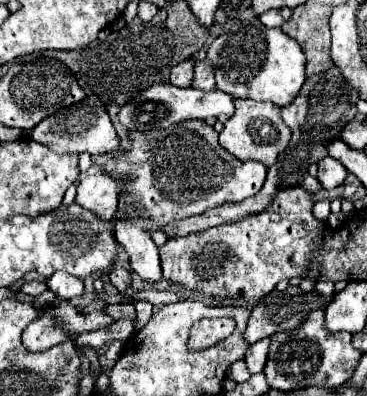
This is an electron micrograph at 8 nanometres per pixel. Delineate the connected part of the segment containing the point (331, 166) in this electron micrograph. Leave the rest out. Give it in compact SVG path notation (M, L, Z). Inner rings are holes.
M324 157L318 163L318 181L324 189L334 189L334 187L342 185L346 175L348 175L346 167L340 161L332 159L332 157Z

